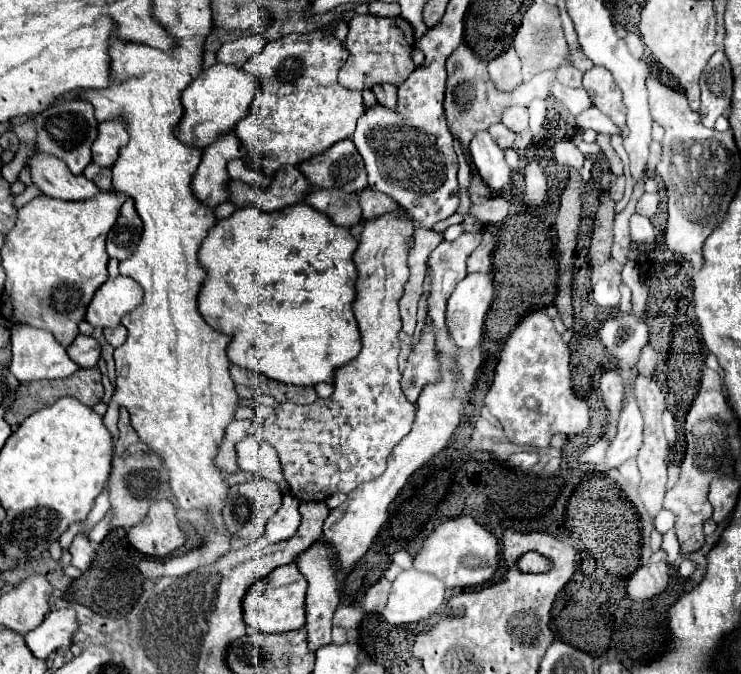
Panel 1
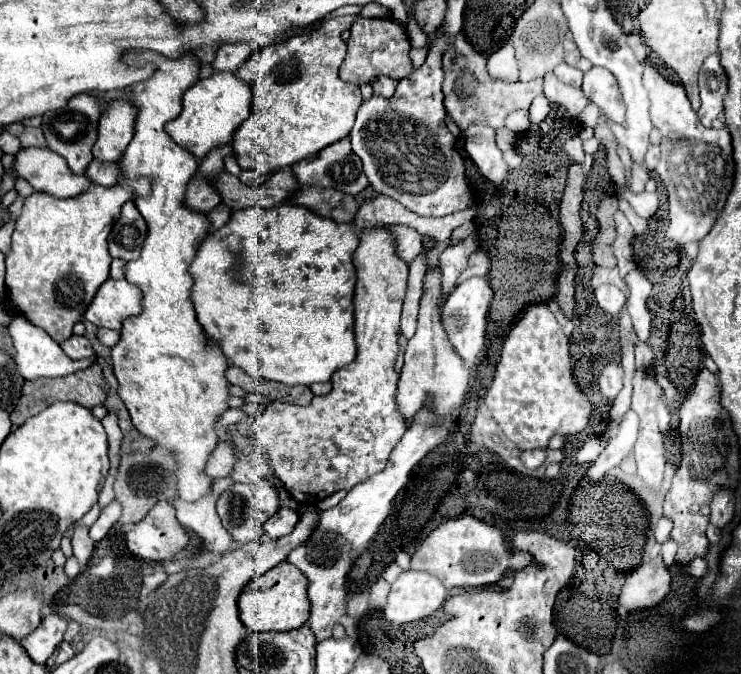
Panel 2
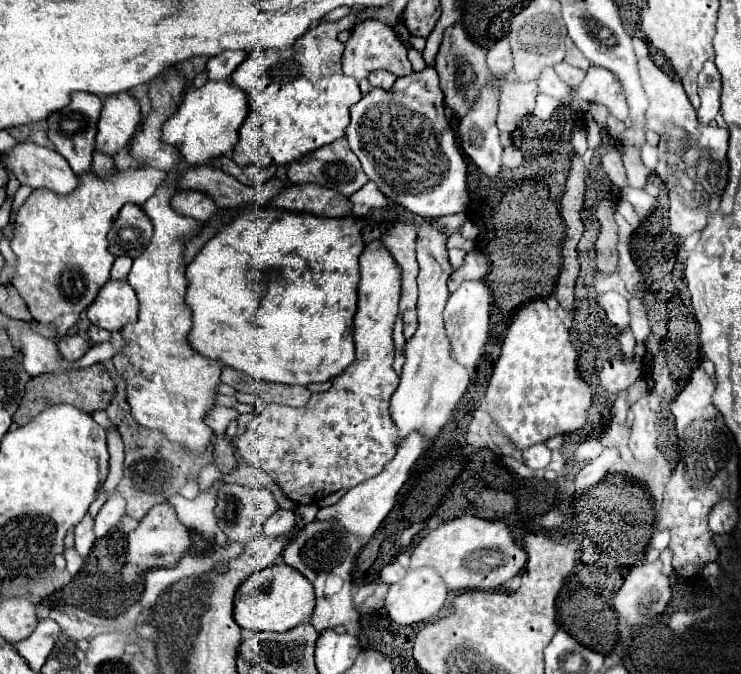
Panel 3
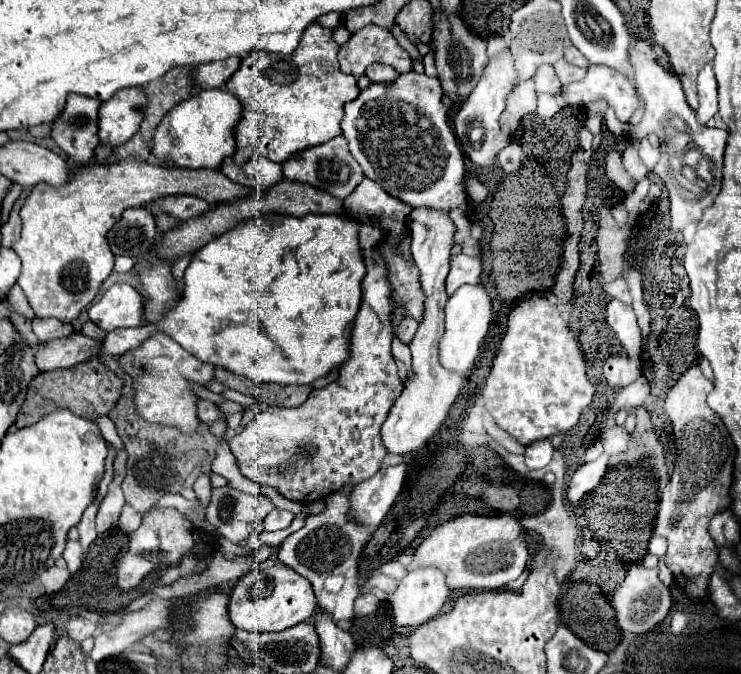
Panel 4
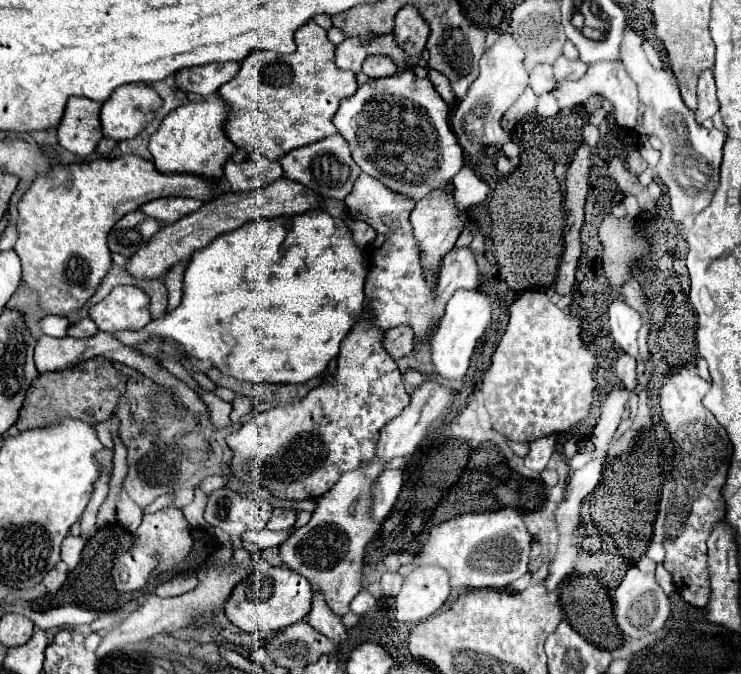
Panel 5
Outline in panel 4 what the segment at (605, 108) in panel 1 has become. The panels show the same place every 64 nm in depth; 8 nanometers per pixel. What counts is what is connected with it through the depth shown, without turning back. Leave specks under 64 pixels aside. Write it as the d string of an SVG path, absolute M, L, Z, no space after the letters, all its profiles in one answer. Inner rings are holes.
M588 66L582 80L562 86L560 92L566 106L584 106L592 100L606 100L614 108L620 122L630 122L638 108L634 84L610 66Z

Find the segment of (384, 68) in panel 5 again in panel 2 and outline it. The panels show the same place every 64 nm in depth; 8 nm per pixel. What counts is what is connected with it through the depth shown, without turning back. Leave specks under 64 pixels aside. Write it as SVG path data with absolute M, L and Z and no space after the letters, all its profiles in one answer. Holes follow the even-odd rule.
M376 78L370 84L372 84L376 94L382 94L386 98L390 98L394 94L394 90L396 90L396 80L392 80L392 78Z

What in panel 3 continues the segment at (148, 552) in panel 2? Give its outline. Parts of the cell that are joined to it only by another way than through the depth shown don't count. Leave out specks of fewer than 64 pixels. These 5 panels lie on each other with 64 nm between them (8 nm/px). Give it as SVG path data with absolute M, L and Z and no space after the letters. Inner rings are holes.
M162 502L156 504L142 520L136 530L128 534L128 554L126 554L126 564L122 568L122 576L126 584L132 584L138 576L152 568L170 568L176 566L186 548L190 546L190 532L188 528L178 520L176 510Z

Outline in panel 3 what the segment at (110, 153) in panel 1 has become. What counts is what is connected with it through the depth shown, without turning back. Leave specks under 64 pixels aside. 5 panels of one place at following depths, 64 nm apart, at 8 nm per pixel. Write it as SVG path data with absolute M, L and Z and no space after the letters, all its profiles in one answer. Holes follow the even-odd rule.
M120 92L116 96L108 96L104 100L98 134L96 134L96 150L114 154L136 134L140 122L140 102L130 92Z

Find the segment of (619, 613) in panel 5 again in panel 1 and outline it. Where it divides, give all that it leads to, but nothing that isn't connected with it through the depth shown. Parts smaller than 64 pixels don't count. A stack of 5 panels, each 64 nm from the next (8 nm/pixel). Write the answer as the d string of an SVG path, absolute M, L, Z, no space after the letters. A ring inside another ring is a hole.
M656 552L656 554L652 554L652 558L648 560L646 566L640 566L636 570L636 574L629 578L626 596L634 602L650 600L666 590L668 580L670 580L670 576L668 576L666 554Z

